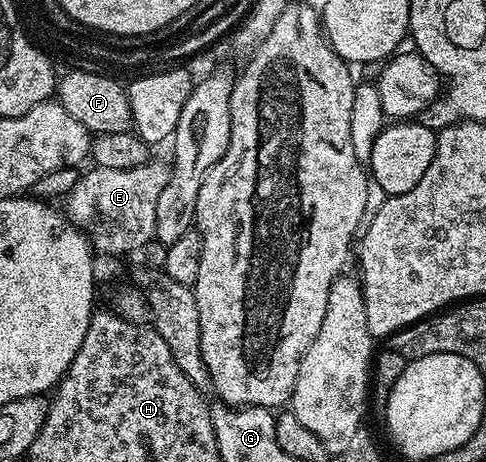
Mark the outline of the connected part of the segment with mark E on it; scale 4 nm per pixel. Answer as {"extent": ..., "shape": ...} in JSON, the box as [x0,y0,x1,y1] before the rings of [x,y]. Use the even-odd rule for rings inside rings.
{"extent":[62,159,169,258],"shape":[[[153,159],[151,162],[143,164],[142,166],[134,166],[130,170],[106,170],[105,168],[97,168],[95,166],[89,167],[89,172],[85,171],[83,175],[81,175],[80,181],[76,183],[76,185],[68,191],[68,195],[63,197],[62,204],[64,204],[64,208],[62,207],[63,215],[68,217],[68,220],[71,224],[75,224],[77,228],[80,229],[81,232],[84,233],[85,236],[88,237],[89,245],[96,254],[107,254],[109,256],[118,258],[121,257],[122,252],[128,252],[131,248],[139,249],[141,246],[148,243],[149,240],[155,237],[155,206],[158,201],[158,194],[161,193],[162,188],[166,186],[168,180],[169,173],[169,165],[167,163],[164,164],[160,160]]]}

